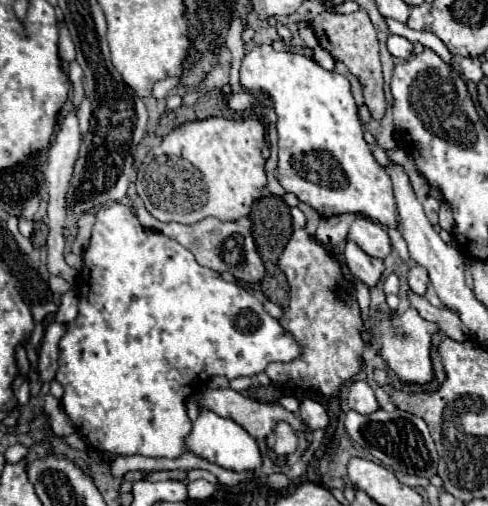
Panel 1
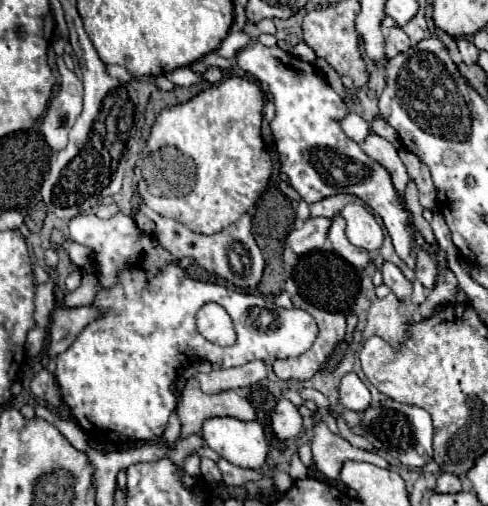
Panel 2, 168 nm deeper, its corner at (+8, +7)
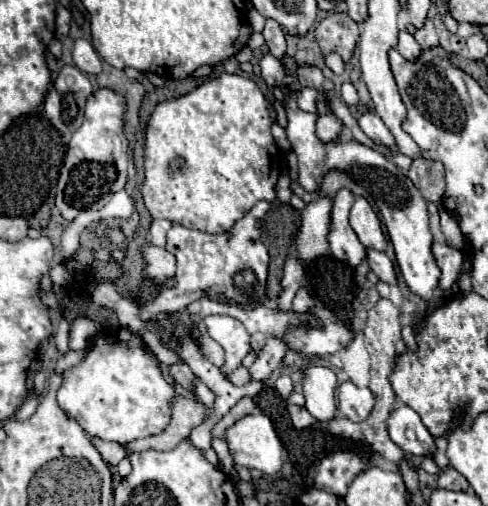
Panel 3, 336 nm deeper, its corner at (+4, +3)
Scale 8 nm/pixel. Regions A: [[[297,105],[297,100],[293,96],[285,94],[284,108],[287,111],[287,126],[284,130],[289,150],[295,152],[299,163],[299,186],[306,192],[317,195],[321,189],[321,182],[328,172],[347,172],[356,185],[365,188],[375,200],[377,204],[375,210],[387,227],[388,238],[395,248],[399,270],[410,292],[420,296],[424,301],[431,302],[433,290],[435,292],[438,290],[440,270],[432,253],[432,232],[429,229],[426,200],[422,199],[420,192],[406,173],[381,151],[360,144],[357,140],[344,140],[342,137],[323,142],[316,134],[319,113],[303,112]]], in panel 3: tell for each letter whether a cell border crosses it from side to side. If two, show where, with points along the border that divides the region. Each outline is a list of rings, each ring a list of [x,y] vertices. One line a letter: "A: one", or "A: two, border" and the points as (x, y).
A: one

